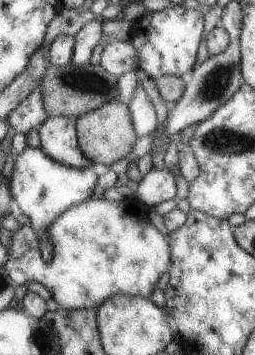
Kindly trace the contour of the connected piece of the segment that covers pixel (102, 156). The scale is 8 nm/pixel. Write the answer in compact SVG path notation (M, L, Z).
M113 100L103 104L101 108L95 108L87 112L76 121L77 134L79 135L80 147L92 164L105 164L111 166L117 160L125 158L137 142L135 124L128 105L121 101Z

